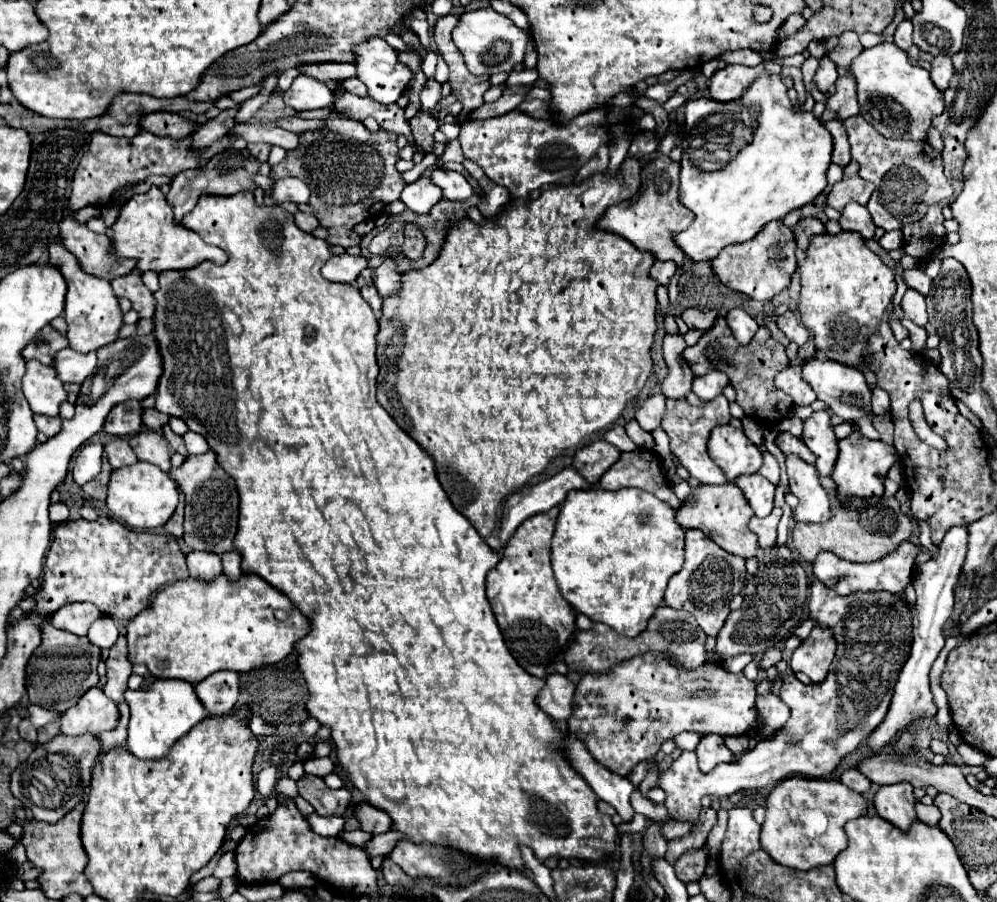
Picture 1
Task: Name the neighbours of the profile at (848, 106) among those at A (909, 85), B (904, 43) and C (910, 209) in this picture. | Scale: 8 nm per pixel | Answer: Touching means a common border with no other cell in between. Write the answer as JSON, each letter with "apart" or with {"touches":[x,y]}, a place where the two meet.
{"A":{"touches":[856,91]},"B":"apart","C":{"touches":[850,116]}}

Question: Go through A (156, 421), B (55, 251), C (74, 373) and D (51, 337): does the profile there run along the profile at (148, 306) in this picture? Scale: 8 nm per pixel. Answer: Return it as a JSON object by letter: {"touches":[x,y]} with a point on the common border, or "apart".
{"A":"apart","B":{"touches":[112,290]},"C":"apart","D":"apart"}

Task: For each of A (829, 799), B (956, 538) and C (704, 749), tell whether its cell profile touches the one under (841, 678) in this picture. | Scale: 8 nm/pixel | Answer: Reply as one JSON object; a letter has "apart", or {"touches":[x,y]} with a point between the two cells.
{"A":{"touches":[799,775]},"B":{"touches":[896,679]},"C":{"touches":[709,770]}}

